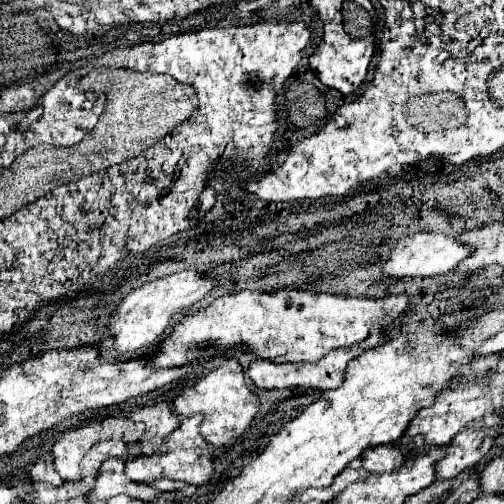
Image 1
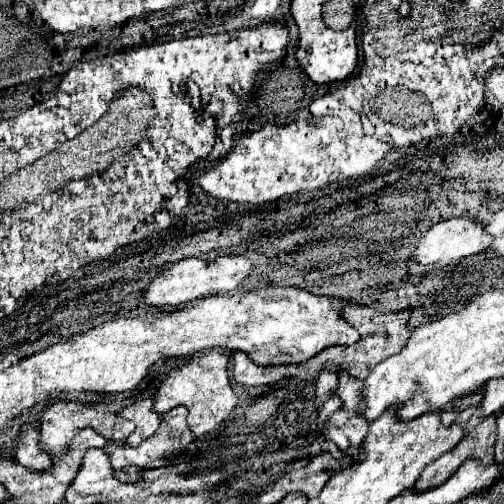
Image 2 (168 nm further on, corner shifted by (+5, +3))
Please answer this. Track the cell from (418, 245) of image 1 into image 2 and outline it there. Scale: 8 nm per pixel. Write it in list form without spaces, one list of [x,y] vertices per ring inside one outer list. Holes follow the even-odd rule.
[[[450,218],[434,224],[414,250],[418,264],[436,264],[440,260],[458,260],[486,252],[492,236],[484,232],[484,224],[470,218]]]

